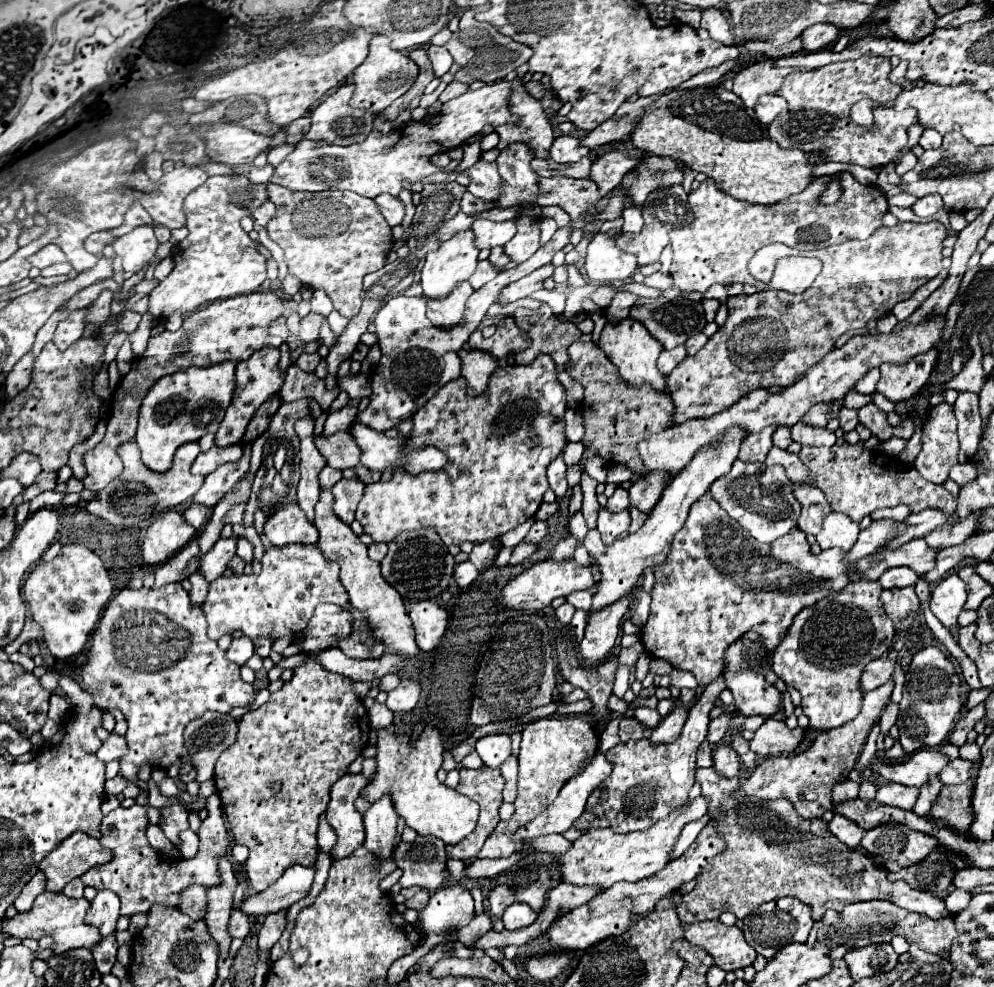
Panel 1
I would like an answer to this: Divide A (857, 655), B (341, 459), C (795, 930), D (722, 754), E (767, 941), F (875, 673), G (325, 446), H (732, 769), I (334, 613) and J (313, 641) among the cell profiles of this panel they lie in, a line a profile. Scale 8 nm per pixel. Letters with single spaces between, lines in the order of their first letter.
A
B G
C E
D H
F
I J

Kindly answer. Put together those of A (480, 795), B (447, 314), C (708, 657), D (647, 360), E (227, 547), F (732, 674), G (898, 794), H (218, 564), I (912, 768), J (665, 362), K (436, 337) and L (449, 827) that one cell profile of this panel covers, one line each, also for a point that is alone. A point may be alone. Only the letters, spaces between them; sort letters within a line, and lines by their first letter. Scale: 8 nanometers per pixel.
A
B
C
D
E H
F
G
I
J
K
L

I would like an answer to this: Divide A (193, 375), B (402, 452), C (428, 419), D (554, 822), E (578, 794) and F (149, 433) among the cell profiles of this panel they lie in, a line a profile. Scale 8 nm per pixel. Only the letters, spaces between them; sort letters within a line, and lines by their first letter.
A F
B
C
D E

